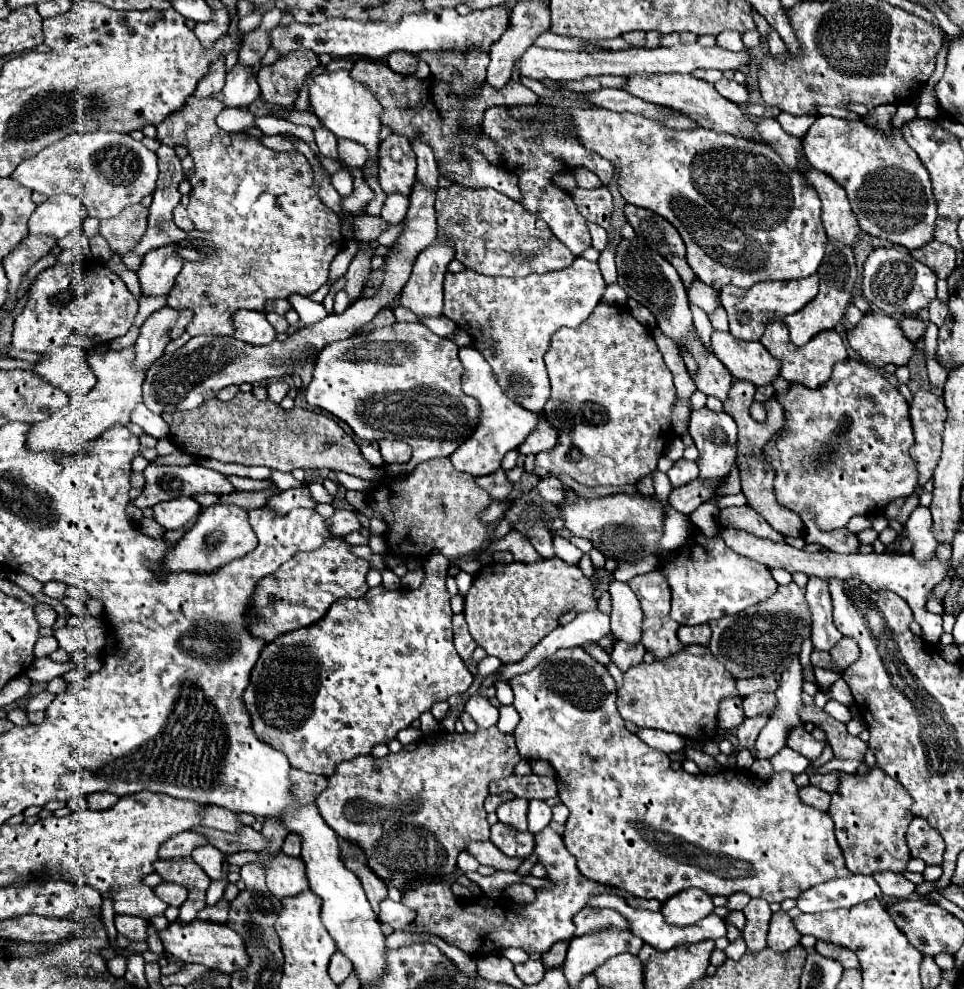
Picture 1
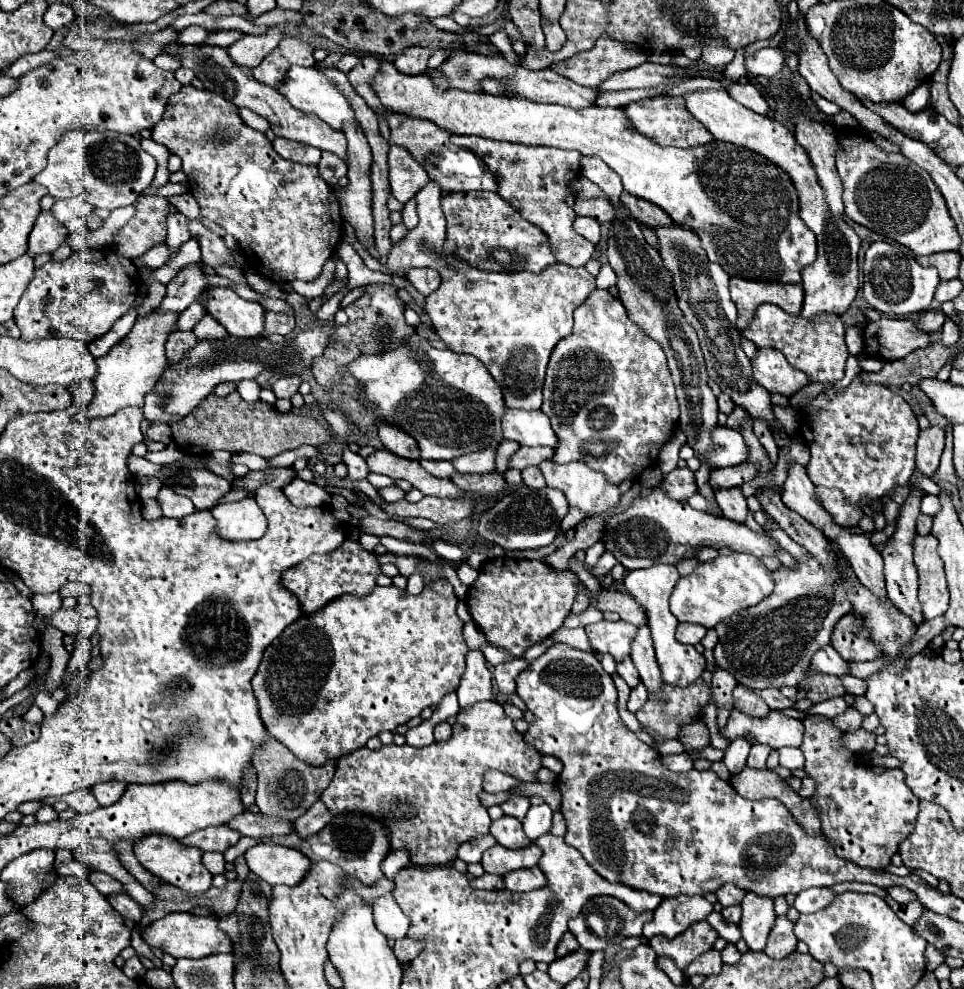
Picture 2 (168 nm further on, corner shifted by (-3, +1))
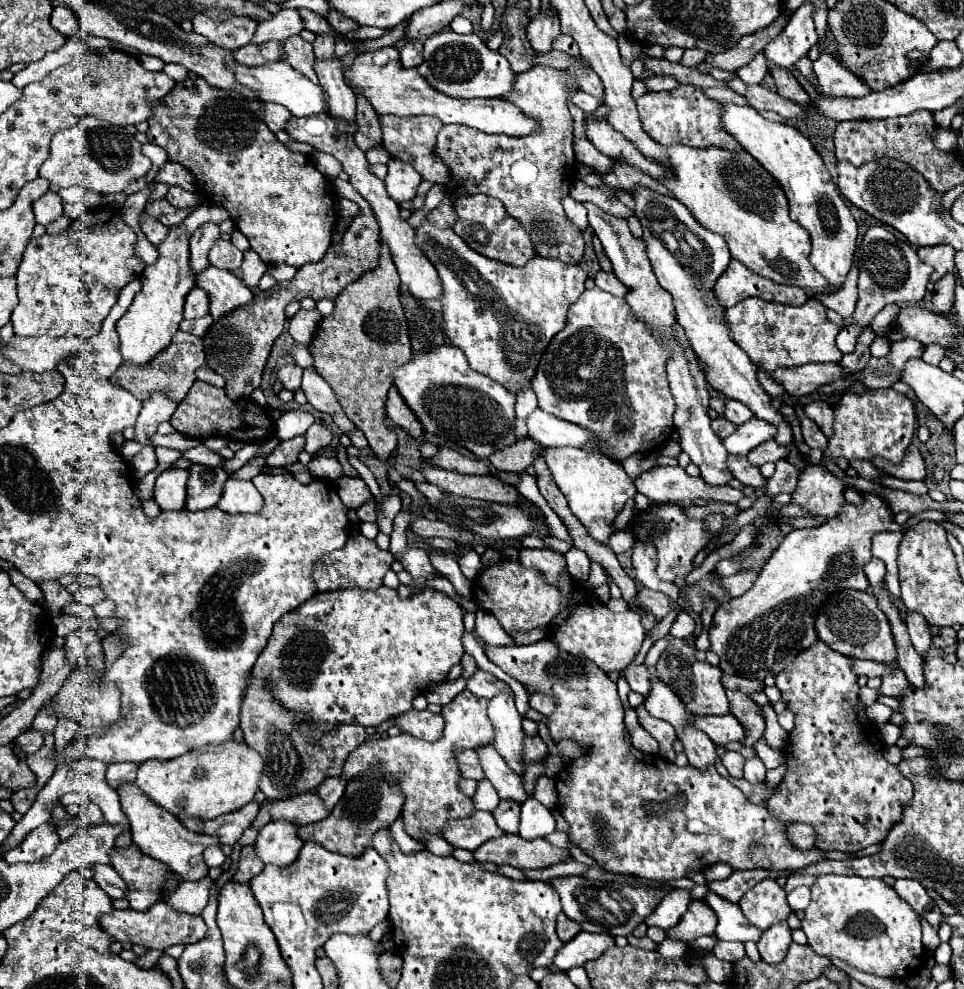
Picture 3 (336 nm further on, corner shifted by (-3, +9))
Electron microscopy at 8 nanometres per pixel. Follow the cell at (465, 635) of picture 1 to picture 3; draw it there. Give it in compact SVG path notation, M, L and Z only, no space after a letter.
M478 668L478 670L476 670L476 674L468 680L466 688L468 688L470 692L474 692L476 696L486 698L486 700L490 700L490 698L498 696L500 692L510 690L510 686L508 686L508 684L500 682L496 676L492 676L490 672L484 672L484 670L480 670L480 668Z

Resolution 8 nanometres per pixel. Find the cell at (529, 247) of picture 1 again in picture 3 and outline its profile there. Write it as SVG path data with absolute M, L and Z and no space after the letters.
M484 194L466 196L464 200L456 202L456 212L458 212L458 222L454 226L454 232L478 254L512 266L524 266L532 256L536 256L528 232L520 228L520 224L514 222L502 210L502 204L496 198L490 198Z

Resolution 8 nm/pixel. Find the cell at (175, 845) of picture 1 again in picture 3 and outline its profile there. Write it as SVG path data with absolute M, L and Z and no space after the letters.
M250 802L250 804L246 804L244 808L240 808L236 812L206 820L204 834L218 836L222 844L234 844L242 836L242 832L254 822L254 818L258 816L258 810L260 810L260 804Z

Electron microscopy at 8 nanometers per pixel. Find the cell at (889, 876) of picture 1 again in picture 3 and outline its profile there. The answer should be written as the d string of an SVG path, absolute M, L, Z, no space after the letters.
M896 880L894 890L898 892L900 898L904 898L920 916L934 926L936 930L942 922L942 914L938 910L938 906L934 906L934 900L928 896L928 892L922 888L920 882L916 880Z

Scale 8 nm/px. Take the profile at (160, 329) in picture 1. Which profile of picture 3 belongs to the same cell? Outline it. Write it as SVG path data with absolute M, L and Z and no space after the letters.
M202 224L196 232L192 232L192 236L190 236L190 266L192 266L194 274L202 272L210 264L208 252L218 238L220 238L218 224Z

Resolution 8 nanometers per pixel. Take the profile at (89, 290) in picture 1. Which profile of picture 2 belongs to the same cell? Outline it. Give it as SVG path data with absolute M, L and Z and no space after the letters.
M111 246L72 252L66 260L50 260L36 268L34 278L14 310L14 320L26 342L66 336L90 344L104 336L112 324L132 308L138 288L138 268Z

